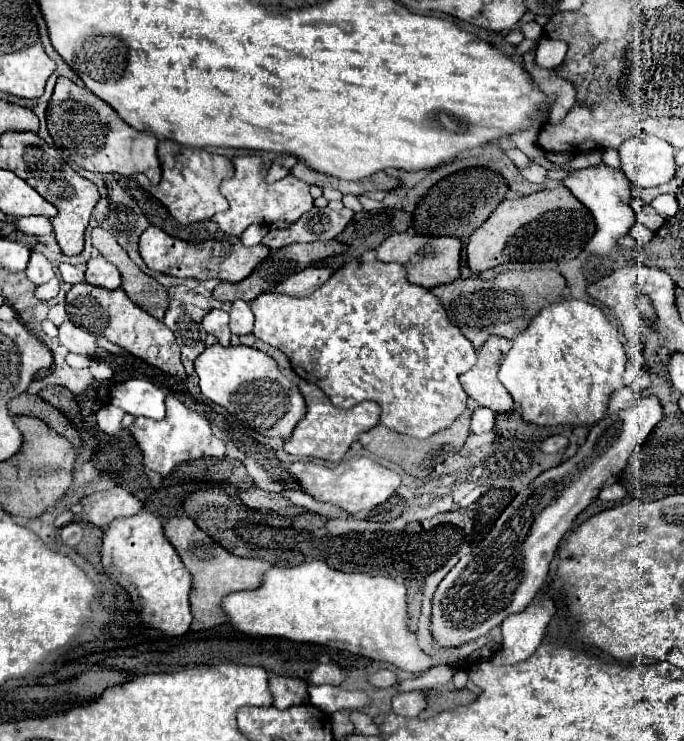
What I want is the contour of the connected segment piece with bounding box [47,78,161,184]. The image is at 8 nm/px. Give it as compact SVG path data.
M59 78L55 84L55 92L47 108L47 128L55 140L55 146L85 170L105 174L117 172L121 176L133 176L141 172L151 178L151 184L161 180L157 138L125 124L109 104L97 98L91 90L73 84L69 78Z

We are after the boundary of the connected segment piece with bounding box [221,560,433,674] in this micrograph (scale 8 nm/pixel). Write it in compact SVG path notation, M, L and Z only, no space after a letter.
M323 560L289 568L273 566L255 590L227 594L221 610L233 628L243 634L353 650L353 654L365 654L413 674L425 672L433 664L433 658L419 650L417 636L407 630L405 586L389 576L339 572Z

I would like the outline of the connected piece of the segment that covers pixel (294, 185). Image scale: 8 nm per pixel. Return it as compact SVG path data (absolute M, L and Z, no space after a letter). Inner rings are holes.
M235 156L233 158L235 176L221 182L221 194L229 202L229 210L213 216L217 226L231 236L241 236L241 232L251 224L273 224L273 222L297 222L301 214L313 208L313 198L309 194L309 184L291 174L279 182L267 184L265 174L269 170L269 160L261 156Z

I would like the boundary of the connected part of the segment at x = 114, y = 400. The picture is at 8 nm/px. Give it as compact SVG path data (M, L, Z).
M131 378L111 386L111 404L133 416L161 420L165 416L165 394L149 380Z

